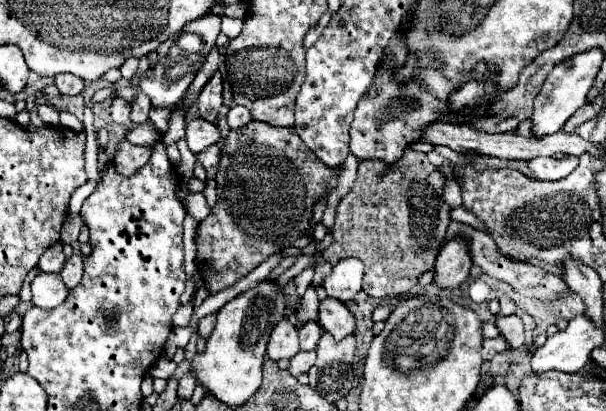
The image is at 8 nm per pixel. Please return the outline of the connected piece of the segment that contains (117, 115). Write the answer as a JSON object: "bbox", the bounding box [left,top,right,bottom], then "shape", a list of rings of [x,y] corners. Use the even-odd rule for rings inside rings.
{"bbox":[110,97,134,127],"shape":[[[116,97],[116,99],[112,101],[112,107],[110,107],[112,121],[116,121],[116,123],[120,123],[120,125],[124,125],[124,127],[132,127],[134,123],[132,123],[132,119],[130,119],[130,113],[132,113],[132,107],[130,107],[130,103],[128,103],[126,99]]]}

